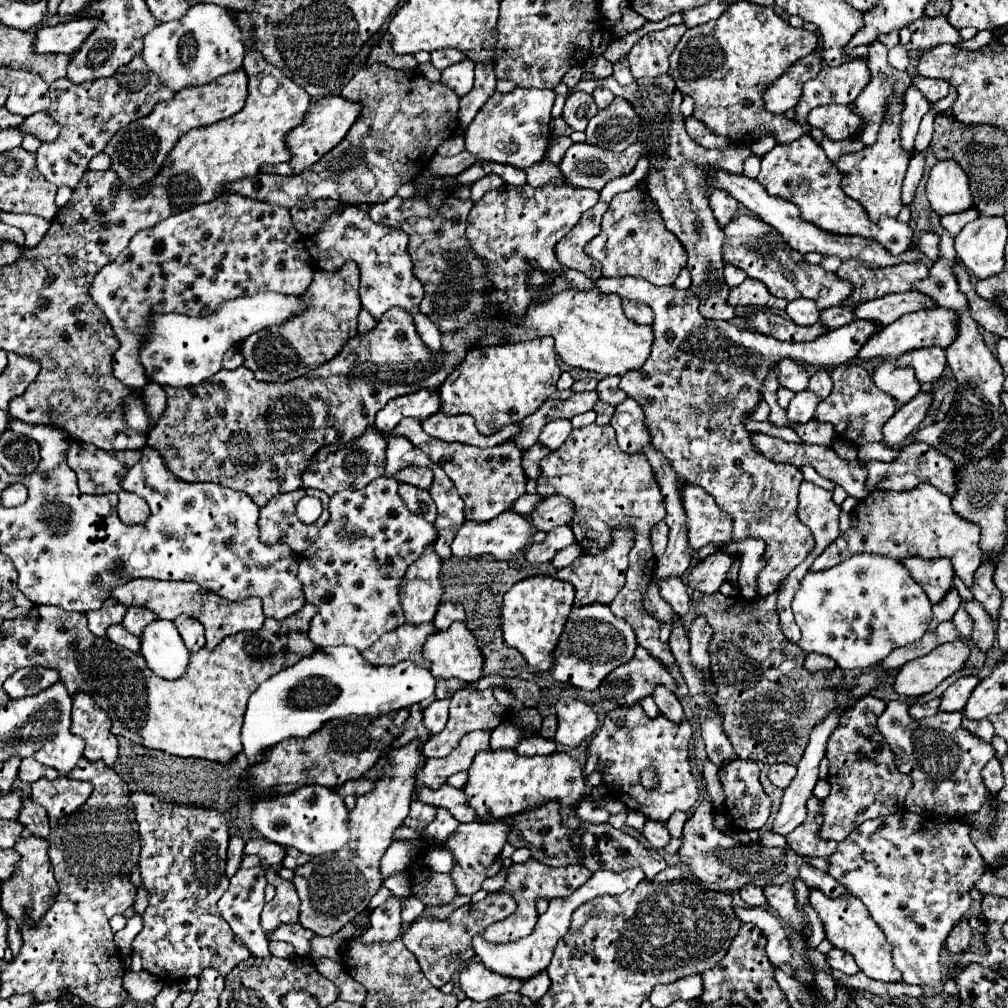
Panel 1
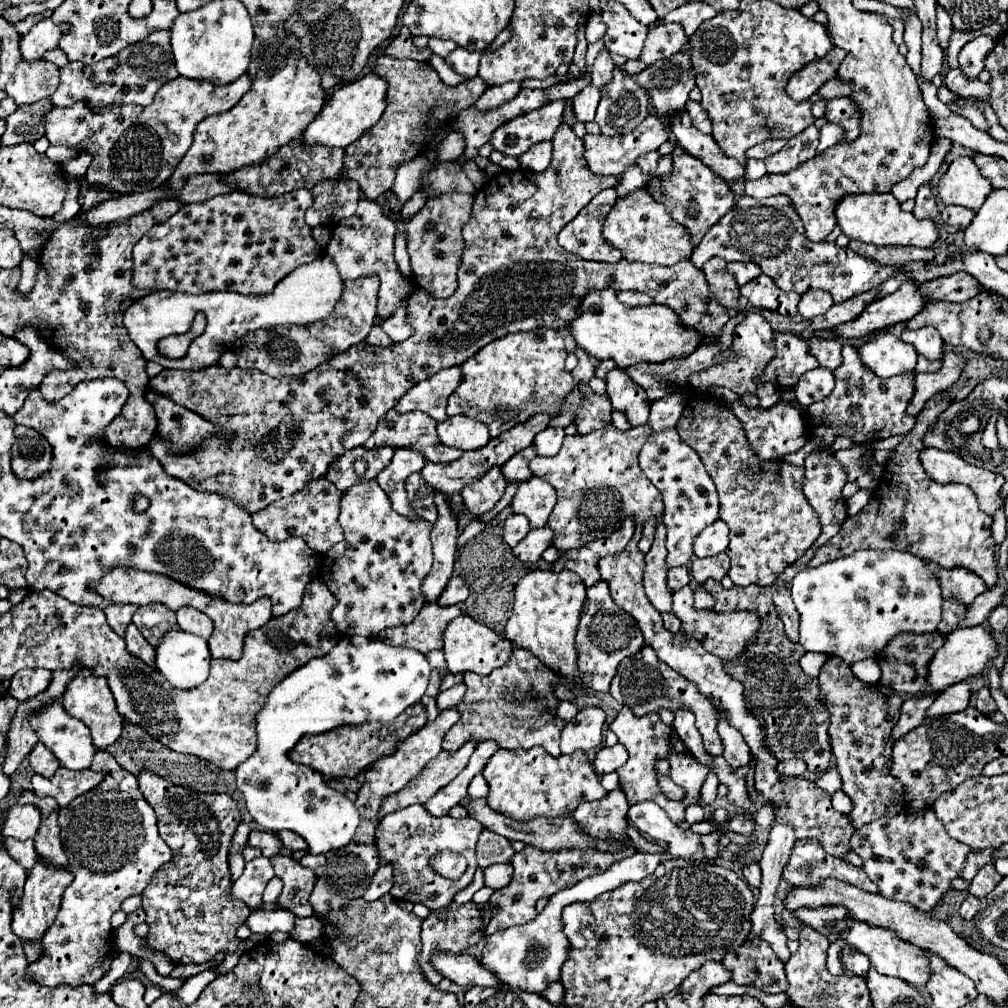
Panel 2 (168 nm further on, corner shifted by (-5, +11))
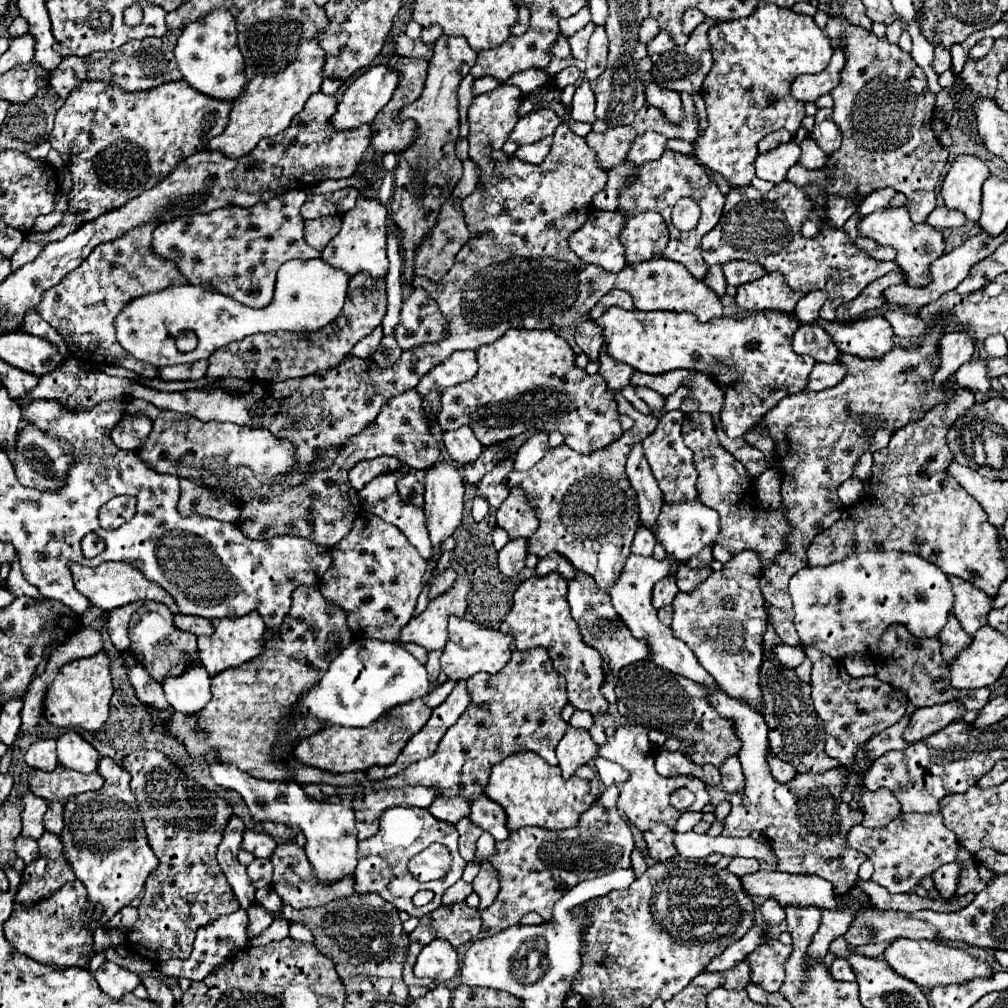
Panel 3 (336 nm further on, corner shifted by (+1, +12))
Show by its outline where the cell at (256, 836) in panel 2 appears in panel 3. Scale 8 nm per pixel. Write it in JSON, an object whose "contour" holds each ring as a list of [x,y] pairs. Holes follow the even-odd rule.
{"contour":[[[244,831],[244,841],[242,849],[250,851],[254,857],[270,857],[272,851],[276,849],[276,839],[266,835],[264,831]]]}

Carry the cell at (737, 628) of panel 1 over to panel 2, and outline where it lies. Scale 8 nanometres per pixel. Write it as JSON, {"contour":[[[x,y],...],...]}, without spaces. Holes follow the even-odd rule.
{"contour":[[[706,580],[706,590],[716,598],[714,610],[716,612],[738,612],[738,610],[754,610],[760,614],[762,626],[758,630],[758,642],[748,644],[746,652],[732,660],[724,662],[724,670],[728,676],[734,676],[740,680],[746,690],[744,698],[750,708],[750,712],[756,718],[766,720],[766,746],[774,752],[778,760],[798,758],[808,764],[808,770],[814,774],[822,774],[830,768],[830,714],[820,700],[820,688],[818,682],[802,672],[798,666],[798,660],[806,654],[806,650],[800,644],[794,644],[784,634],[782,622],[776,614],[770,586],[732,586],[726,590],[720,582]]]}

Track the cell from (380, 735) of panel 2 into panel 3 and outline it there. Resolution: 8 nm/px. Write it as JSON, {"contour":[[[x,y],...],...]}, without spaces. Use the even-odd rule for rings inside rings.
{"contour":[[[416,699],[414,703],[404,703],[390,709],[390,713],[384,713],[370,727],[352,729],[340,725],[326,725],[318,733],[304,737],[296,743],[294,759],[302,765],[310,765],[328,773],[368,771],[372,765],[390,765],[396,761],[408,739],[424,727],[430,713],[432,709],[424,703],[424,699]]]}

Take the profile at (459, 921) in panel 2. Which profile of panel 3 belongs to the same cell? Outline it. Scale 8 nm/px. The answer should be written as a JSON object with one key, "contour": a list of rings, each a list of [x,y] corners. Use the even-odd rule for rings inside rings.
{"contour":[[[460,901],[460,903],[454,903],[454,905],[442,905],[436,911],[432,911],[430,915],[424,915],[420,919],[420,925],[410,933],[410,947],[408,947],[408,955],[406,955],[406,967],[404,967],[404,983],[406,985],[430,985],[432,983],[430,979],[416,977],[414,971],[412,971],[414,963],[416,963],[416,957],[422,951],[424,945],[428,945],[434,939],[446,939],[454,947],[460,947],[462,943],[470,943],[470,941],[476,939],[476,935],[480,933],[480,925],[482,925],[482,921],[480,921],[478,909],[468,907],[466,901]]]}

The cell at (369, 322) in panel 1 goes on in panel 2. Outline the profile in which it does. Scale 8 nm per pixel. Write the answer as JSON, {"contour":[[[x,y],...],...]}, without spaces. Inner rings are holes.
{"contour":[[[372,328],[372,332],[370,332],[370,336],[366,338],[366,342],[368,342],[368,344],[374,344],[374,346],[382,346],[382,348],[392,346],[392,340],[384,334],[382,328]]]}

